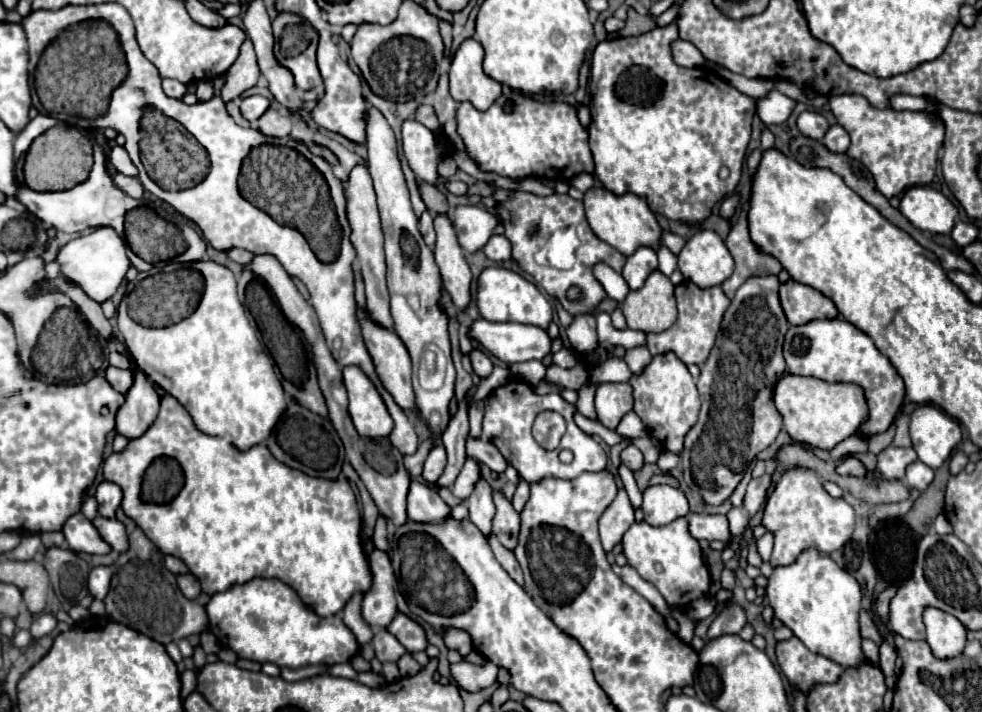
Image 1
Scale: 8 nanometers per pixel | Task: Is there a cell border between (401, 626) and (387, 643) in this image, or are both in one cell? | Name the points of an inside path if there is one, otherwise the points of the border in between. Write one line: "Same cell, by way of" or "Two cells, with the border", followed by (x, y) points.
Two cells, with the border (387, 629), (404, 645), (407, 652)

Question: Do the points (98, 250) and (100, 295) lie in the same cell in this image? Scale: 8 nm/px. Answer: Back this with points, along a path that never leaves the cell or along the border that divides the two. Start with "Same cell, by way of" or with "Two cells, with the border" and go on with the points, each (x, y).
Same cell, by way of (104, 273)

